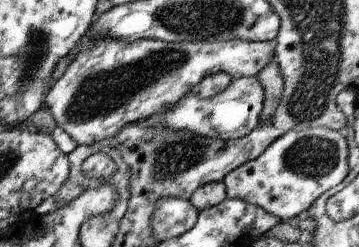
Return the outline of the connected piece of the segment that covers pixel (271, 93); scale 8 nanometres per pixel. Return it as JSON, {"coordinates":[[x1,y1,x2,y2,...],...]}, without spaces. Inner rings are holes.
{"coordinates":[[275,57,255,76,259,79,265,91,265,102,261,113,261,122,265,124,276,113,277,107,280,105,284,89,284,76,281,74]]}

